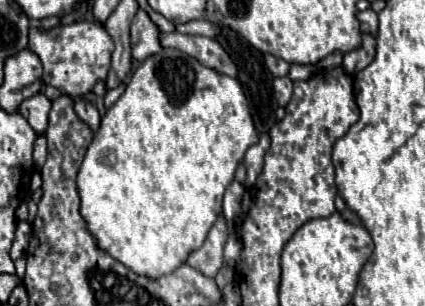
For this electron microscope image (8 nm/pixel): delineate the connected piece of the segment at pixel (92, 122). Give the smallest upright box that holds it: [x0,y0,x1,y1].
[75,98,101,132]

